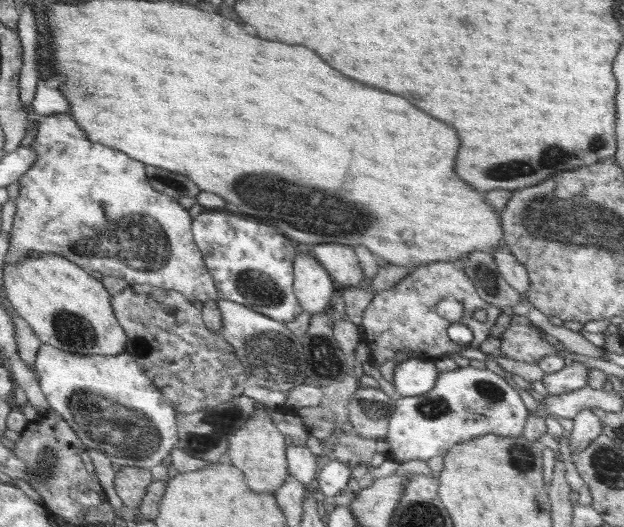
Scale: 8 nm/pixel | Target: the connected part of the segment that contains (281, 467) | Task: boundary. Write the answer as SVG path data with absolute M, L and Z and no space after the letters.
M255 402L255 410L251 412L249 420L230 435L225 457L235 468L242 469L246 475L246 483L251 484L249 487L255 492L274 494L285 484L289 472L287 472L287 460L285 460L283 434L275 428L268 409L265 404Z

